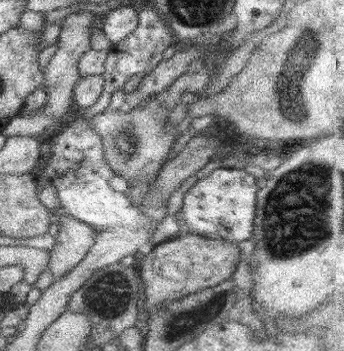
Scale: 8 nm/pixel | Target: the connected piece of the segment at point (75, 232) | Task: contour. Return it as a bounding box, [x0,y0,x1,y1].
[38,183,97,280]

